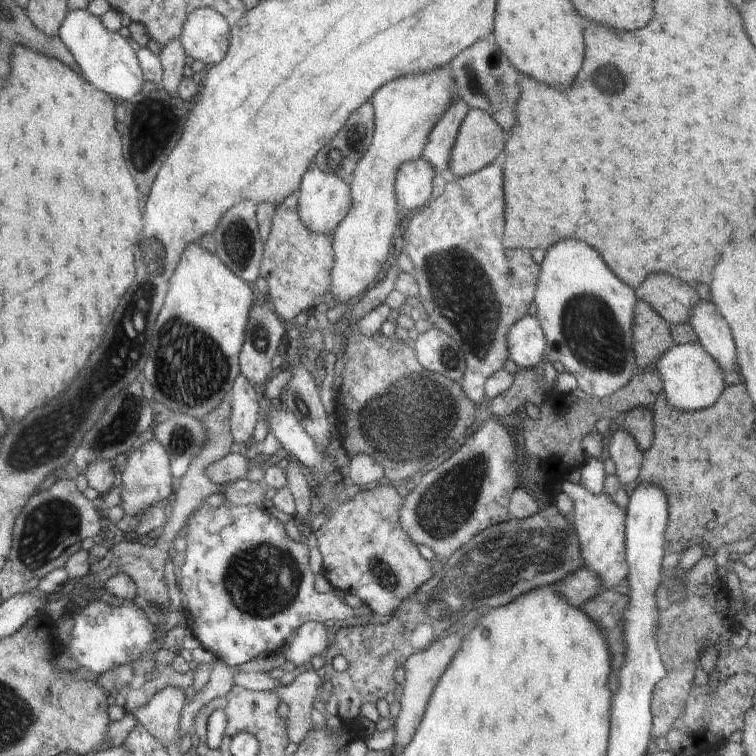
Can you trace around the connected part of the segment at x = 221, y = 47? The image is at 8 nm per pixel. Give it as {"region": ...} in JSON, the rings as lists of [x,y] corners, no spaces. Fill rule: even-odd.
{"region":[[[196,8],[188,12],[178,39],[187,56],[209,67],[226,56],[230,29],[219,12],[211,8]]]}

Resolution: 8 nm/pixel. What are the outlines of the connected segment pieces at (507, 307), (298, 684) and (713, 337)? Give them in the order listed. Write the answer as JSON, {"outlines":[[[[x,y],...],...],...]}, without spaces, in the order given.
{"outlines":[[[[492,163],[468,176],[448,176],[444,192],[402,224],[403,250],[414,264],[413,275],[419,288],[419,310],[425,311],[432,326],[449,334],[464,351],[465,371],[460,385],[466,398],[476,406],[483,405],[486,380],[502,369],[509,358],[507,334],[516,320],[528,314],[541,269],[530,251],[503,247],[504,206],[504,173],[501,166]]],[[[314,669],[295,672],[295,679],[290,685],[281,685],[274,688],[281,700],[287,704],[289,710],[286,728],[289,742],[300,744],[302,739],[313,728],[310,717],[314,700],[318,699],[324,676]]],[[[700,298],[688,318],[704,350],[728,372],[736,367],[736,345],[727,320],[710,300]]]]}

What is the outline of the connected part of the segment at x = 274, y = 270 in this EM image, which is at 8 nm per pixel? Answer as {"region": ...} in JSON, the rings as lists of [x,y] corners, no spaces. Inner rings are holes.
{"region":[[[288,196],[284,202],[275,205],[272,230],[263,244],[263,255],[259,276],[268,282],[268,301],[275,313],[286,324],[291,324],[300,312],[314,311],[314,301],[328,292],[330,270],[334,264],[331,236],[316,234],[304,226],[298,216],[298,197]]]}

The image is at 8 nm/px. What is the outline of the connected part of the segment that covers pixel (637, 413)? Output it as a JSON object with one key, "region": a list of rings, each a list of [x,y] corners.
{"region":[[[636,406],[618,417],[618,425],[634,437],[640,450],[645,451],[652,446],[653,412],[651,408]]]}

